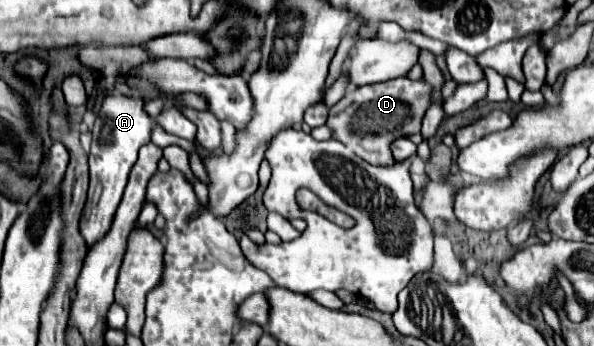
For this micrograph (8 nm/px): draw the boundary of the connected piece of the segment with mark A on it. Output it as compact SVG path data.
M111 94L105 96L101 110L97 114L95 126L93 126L93 144L89 152L89 192L87 202L81 214L79 232L83 234L83 240L87 242L87 248L91 248L99 238L103 238L115 216L116 209L122 199L127 176L137 160L137 152L143 144L151 140L151 130L155 126L153 118L145 112L147 100L135 98L135 96L121 96Z

